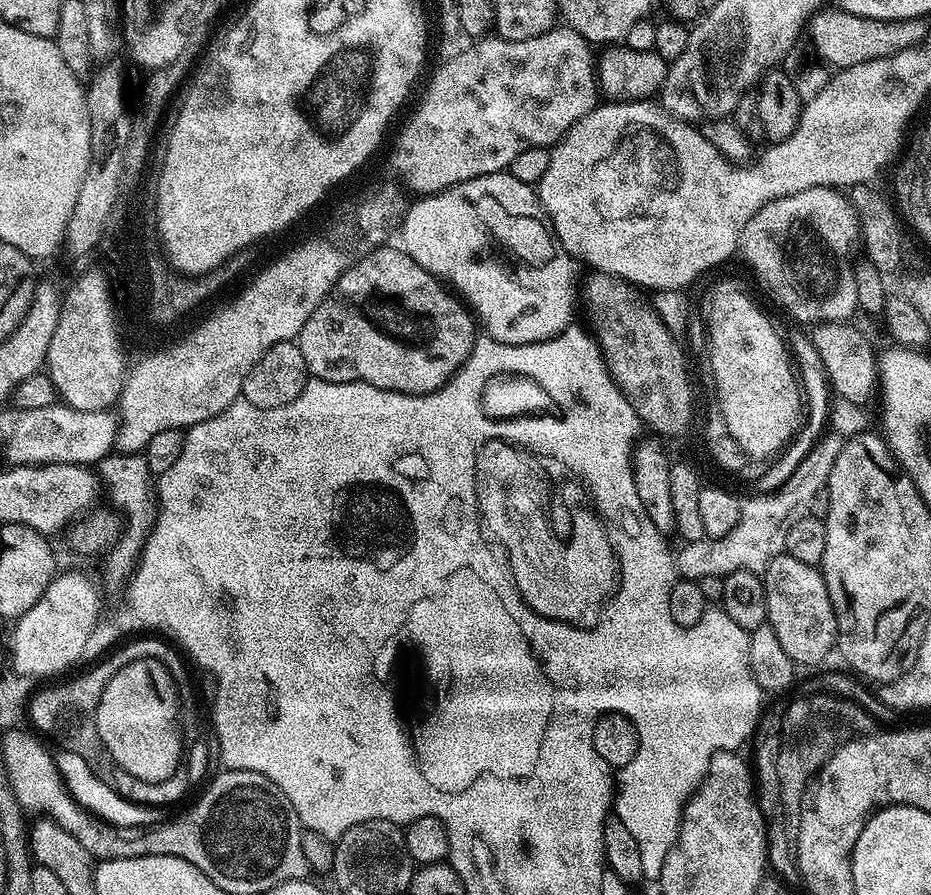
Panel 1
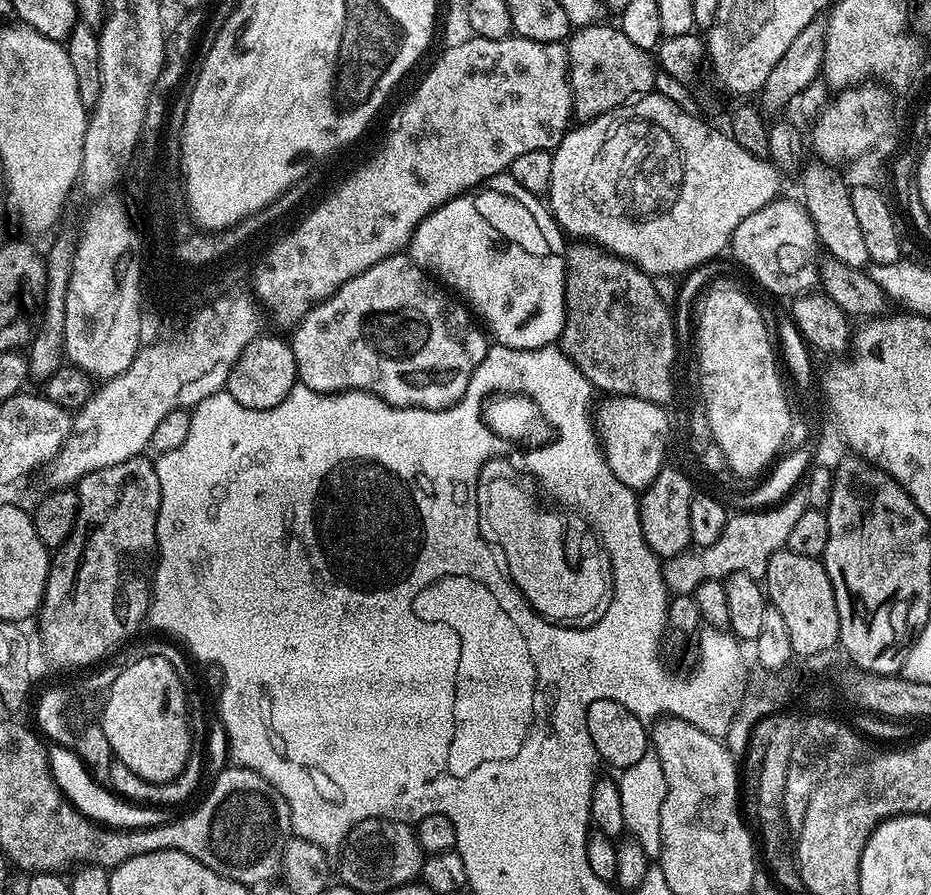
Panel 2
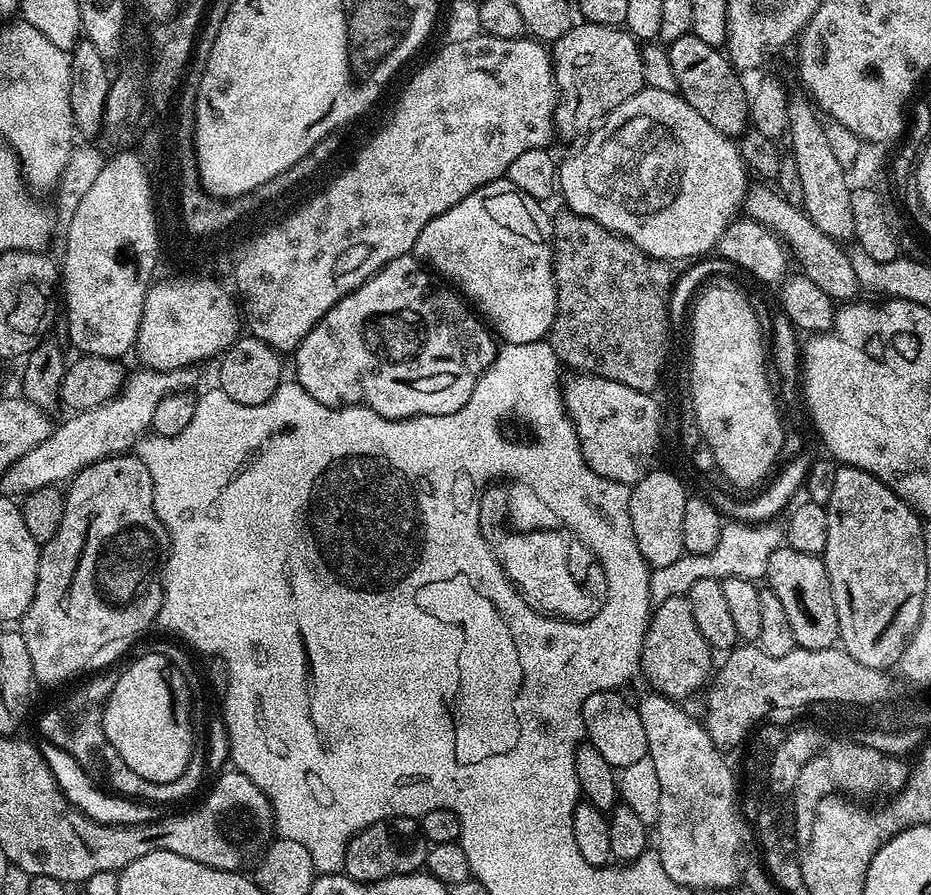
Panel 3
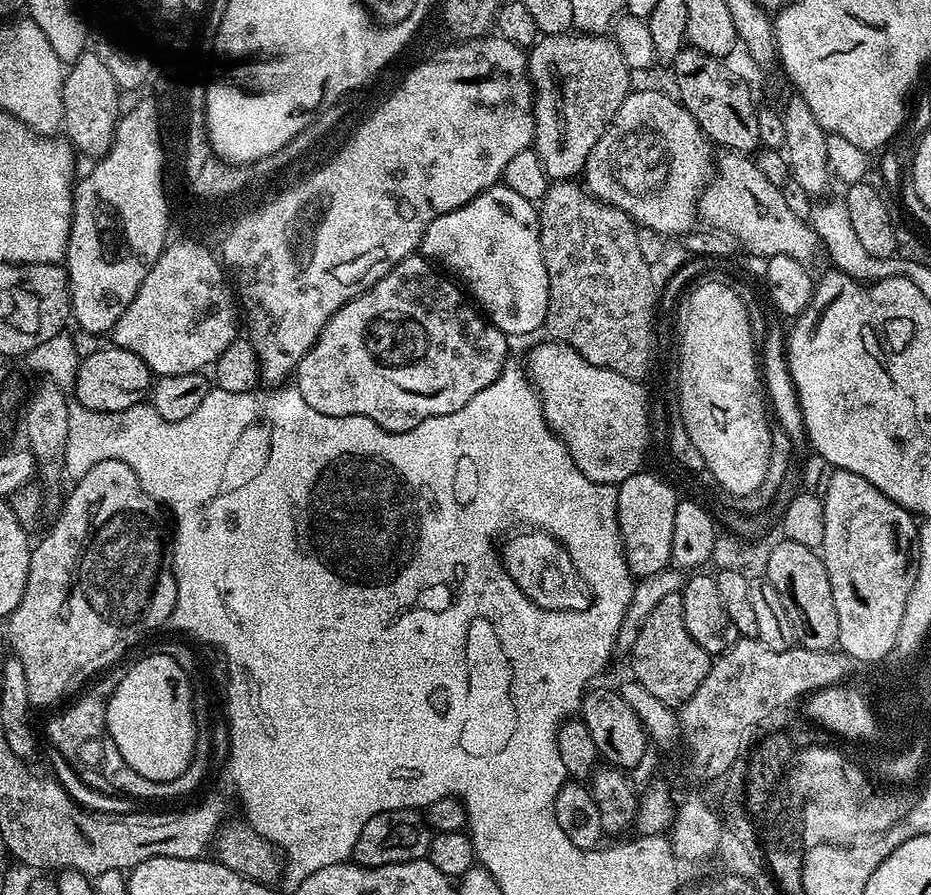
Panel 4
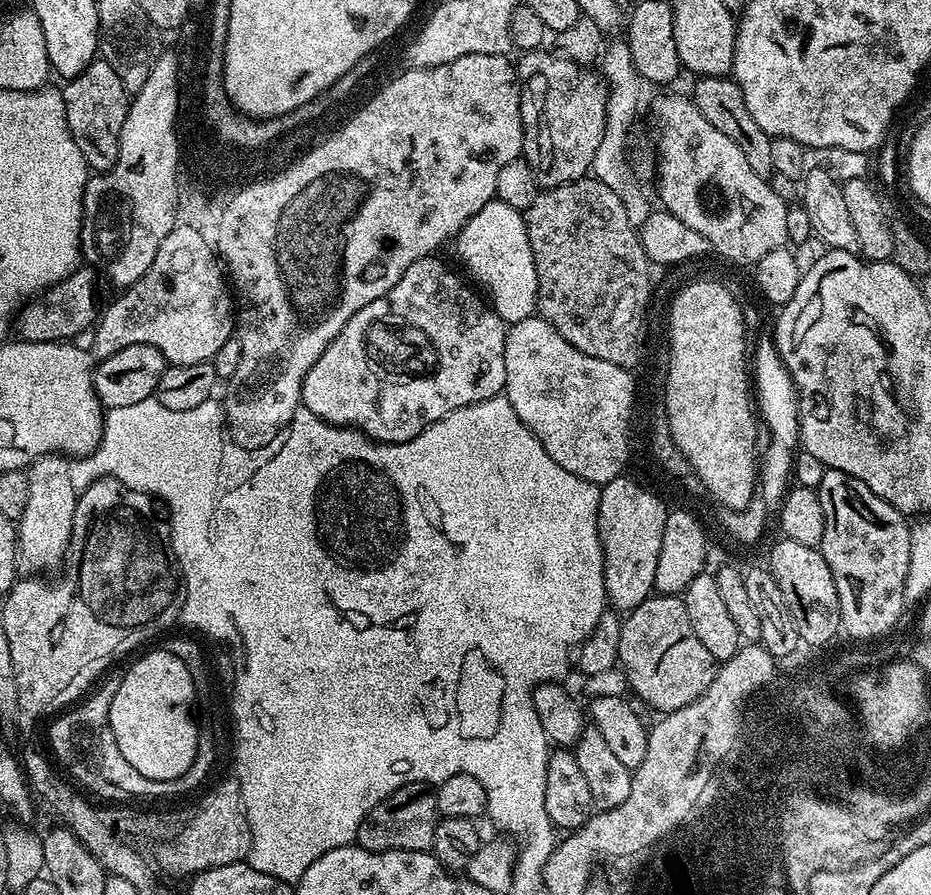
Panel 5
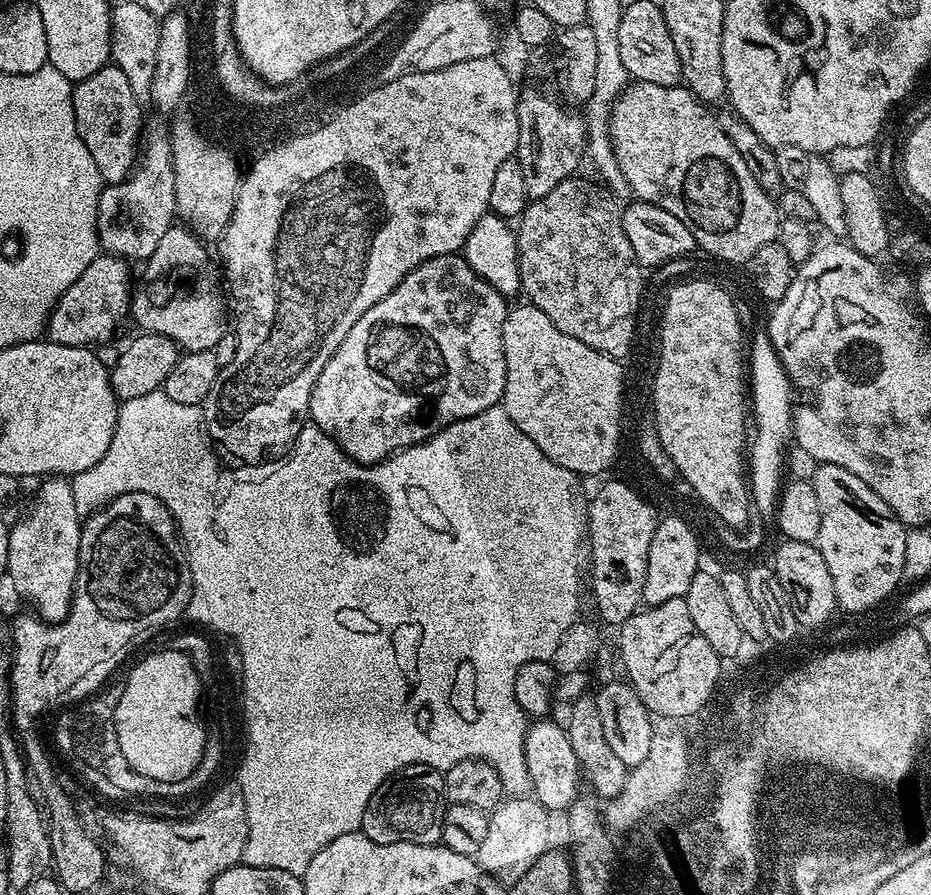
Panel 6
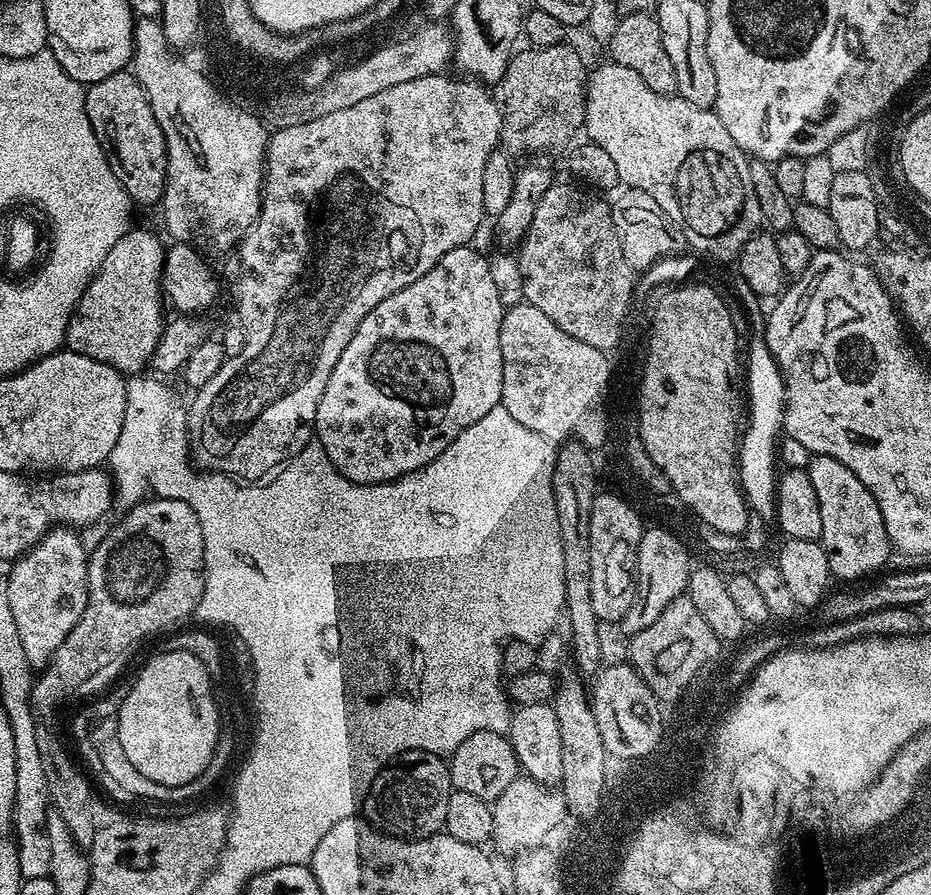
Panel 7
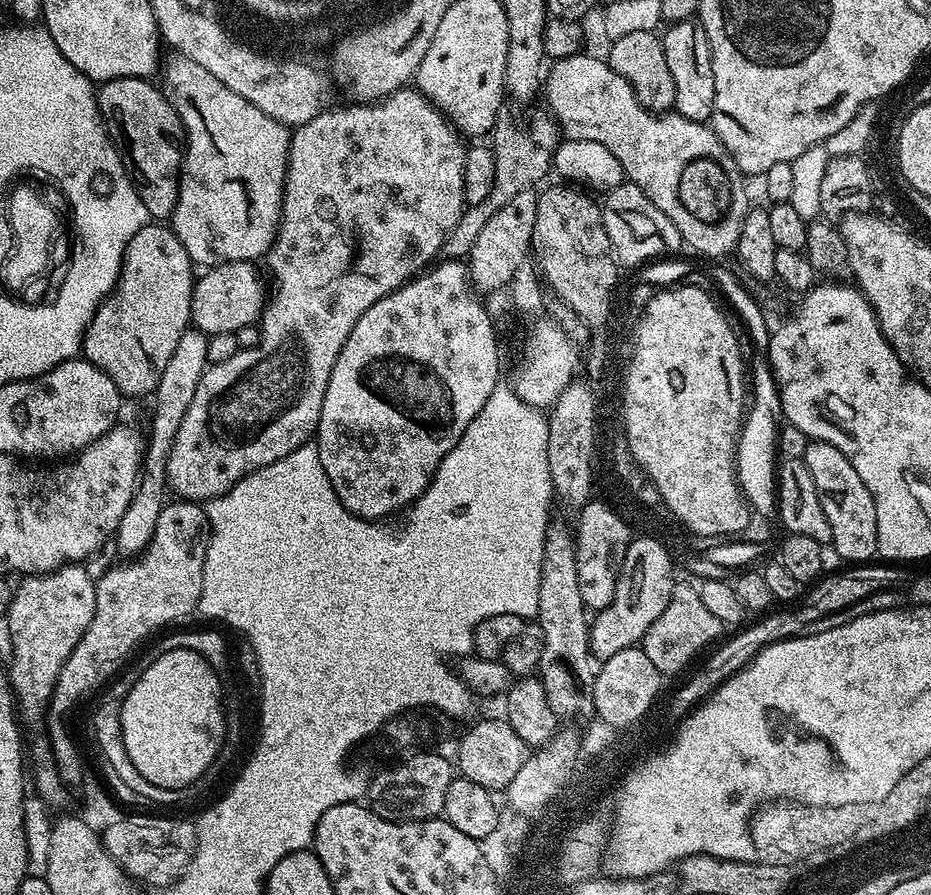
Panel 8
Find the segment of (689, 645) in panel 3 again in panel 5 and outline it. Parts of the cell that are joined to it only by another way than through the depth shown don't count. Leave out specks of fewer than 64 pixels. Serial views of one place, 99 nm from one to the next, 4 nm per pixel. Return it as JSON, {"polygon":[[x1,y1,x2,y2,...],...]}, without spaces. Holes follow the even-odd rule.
{"polygon":[[653,594,643,600,636,608,623,617,621,636,618,638,619,667,628,679,629,689,641,696,643,703,649,708,673,712,690,706,710,686,716,676,718,662,702,646,698,634,694,634,694,626,690,626,690,618,686,614,683,595,666,596]]}

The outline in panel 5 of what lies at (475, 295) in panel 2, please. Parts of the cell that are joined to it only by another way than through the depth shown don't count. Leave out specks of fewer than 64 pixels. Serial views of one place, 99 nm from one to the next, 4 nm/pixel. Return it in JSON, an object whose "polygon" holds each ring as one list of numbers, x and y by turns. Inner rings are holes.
{"polygon":[[492,199,466,226,461,230,460,235,455,237,454,245,460,251,460,260,468,267,467,275,477,280,475,283,486,293,493,312,497,312,505,325,511,326,522,322,527,316,536,312,536,295,538,294,538,272,534,266,534,254,530,250,530,238,526,230,526,222,521,209,514,206,506,206,506,202]]}

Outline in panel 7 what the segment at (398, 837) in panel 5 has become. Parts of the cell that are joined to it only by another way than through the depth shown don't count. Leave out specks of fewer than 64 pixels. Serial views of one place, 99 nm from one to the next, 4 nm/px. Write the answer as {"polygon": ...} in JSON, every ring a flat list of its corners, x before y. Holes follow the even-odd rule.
{"polygon":[[410,750,397,756,396,759,388,761,383,770,374,778,362,805,362,816,373,828,377,828,378,831,384,832,388,836,403,836,406,840,421,840,427,836,433,836,436,832,444,831,446,809,453,790,452,770,445,757,426,750]]}

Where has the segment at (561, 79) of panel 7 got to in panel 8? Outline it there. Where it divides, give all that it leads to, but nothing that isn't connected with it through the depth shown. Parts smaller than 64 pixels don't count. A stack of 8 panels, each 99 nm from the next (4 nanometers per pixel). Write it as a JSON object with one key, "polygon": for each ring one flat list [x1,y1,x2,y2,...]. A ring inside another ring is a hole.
{"polygon":[[544,110,534,113,533,116,529,118,528,124,523,124,520,120,507,120,507,118,497,120,495,128,493,128,490,133,496,181,490,190,490,194,486,194,486,198,482,198,482,202,468,204,467,207,465,207,462,218,456,223,448,239,444,241,442,249,443,255,448,258,467,257,469,253,471,253,474,242,478,242,478,234,482,234,482,229,485,228,486,222,490,222,490,218,494,218,494,214,498,214,498,210,502,210,502,206,506,206,506,202,510,202,510,198,514,198,514,194,522,194,523,192,535,189,537,187,535,184,538,183,547,172,550,172,552,168,552,154,556,151,556,147,560,144,561,139,562,129,560,125]]}

